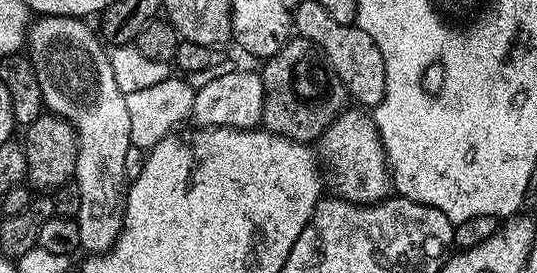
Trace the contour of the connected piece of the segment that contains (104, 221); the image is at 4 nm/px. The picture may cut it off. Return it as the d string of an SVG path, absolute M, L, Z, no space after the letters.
M38 16L27 31L24 48L32 66L36 66L36 79L40 82L43 105L53 115L63 116L78 135L74 180L82 199L76 217L80 245L83 249L87 248L87 253L101 254L110 251L122 232L128 191L128 181L124 174L124 154L128 154L132 145L129 138L128 108L125 106L127 93L122 92L116 84L111 53L104 47L99 33L95 29L93 32L86 24L89 23L85 19L76 16Z

